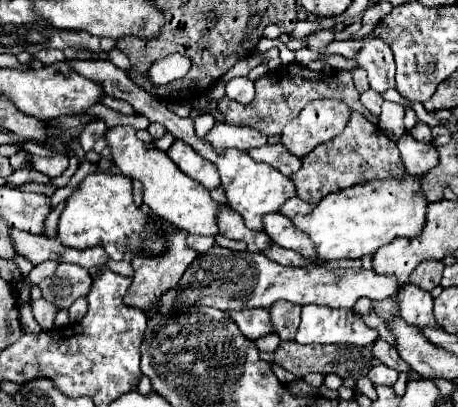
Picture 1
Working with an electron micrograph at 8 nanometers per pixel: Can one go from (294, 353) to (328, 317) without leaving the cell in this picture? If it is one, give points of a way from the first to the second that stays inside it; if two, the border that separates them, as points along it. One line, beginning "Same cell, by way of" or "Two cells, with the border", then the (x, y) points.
Two cells, with the border (295, 341), (298, 342), (298, 344), (303, 345), (373, 345)

